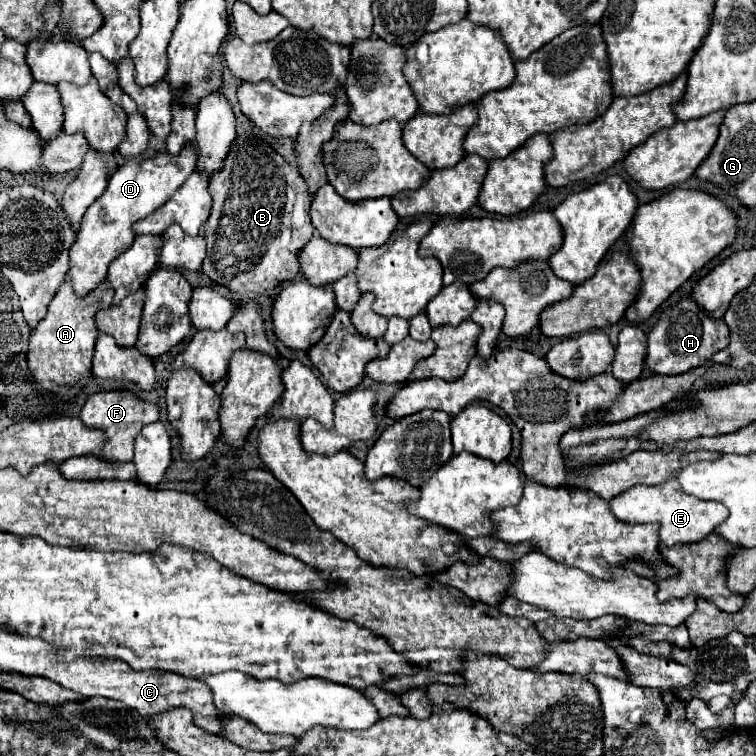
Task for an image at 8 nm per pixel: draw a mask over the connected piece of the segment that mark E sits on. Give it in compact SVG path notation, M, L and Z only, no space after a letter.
M668 479L660 485L634 485L632 489L616 495L612 501L612 513L626 523L660 523L660 541L668 547L676 545L676 543L696 543L702 541L704 537L708 537L710 533L714 533L716 525L720 525L726 517L728 517L728 509L718 503L718 501L700 501L698 497L692 497L688 493L684 493L680 489L680 483L676 479Z

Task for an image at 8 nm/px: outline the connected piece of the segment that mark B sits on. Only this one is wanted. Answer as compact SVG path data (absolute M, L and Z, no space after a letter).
M246 135L234 141L224 161L224 169L210 177L208 189L212 195L212 211L208 221L200 229L200 235L208 243L202 273L210 277L214 283L228 287L230 291L250 291L260 295L264 291L278 287L284 281L294 279L300 271L298 253L314 235L314 227L308 213L312 197L298 169L286 163L266 143Z

